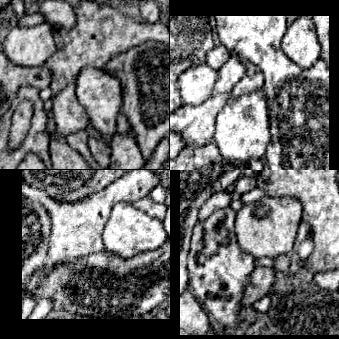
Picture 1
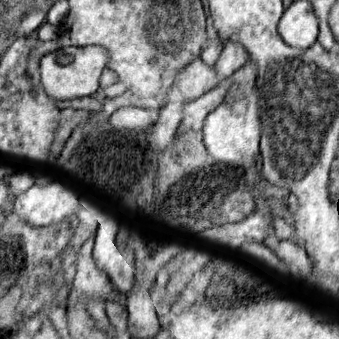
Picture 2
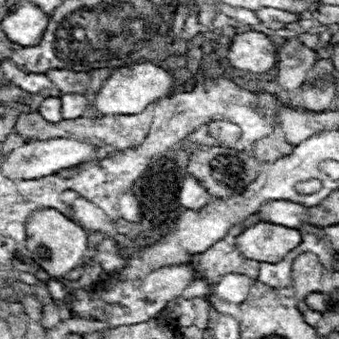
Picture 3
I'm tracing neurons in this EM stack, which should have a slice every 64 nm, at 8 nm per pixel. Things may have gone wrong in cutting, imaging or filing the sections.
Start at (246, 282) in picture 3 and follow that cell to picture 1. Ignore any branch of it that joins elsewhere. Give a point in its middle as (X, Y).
(28, 47)

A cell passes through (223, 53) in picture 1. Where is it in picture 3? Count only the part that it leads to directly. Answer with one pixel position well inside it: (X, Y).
(52, 108)

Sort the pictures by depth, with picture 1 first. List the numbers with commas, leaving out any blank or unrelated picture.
1, 2, 3

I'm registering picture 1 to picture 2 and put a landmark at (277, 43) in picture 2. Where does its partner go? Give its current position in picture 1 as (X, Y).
(281, 58)

